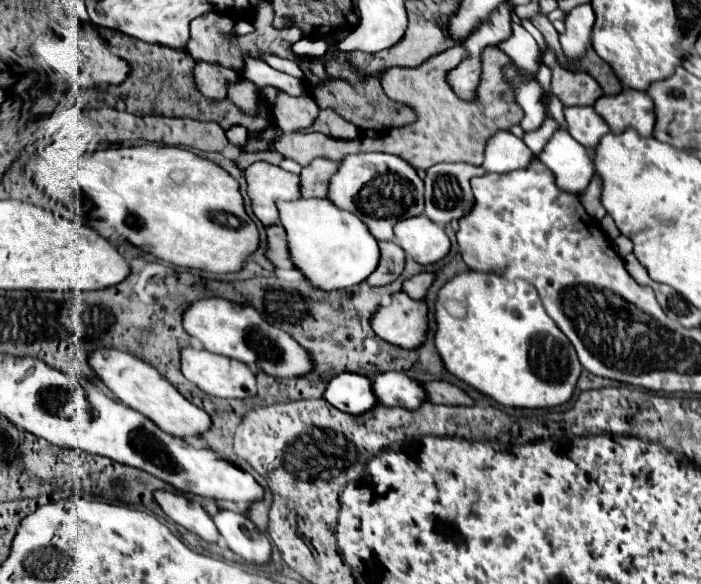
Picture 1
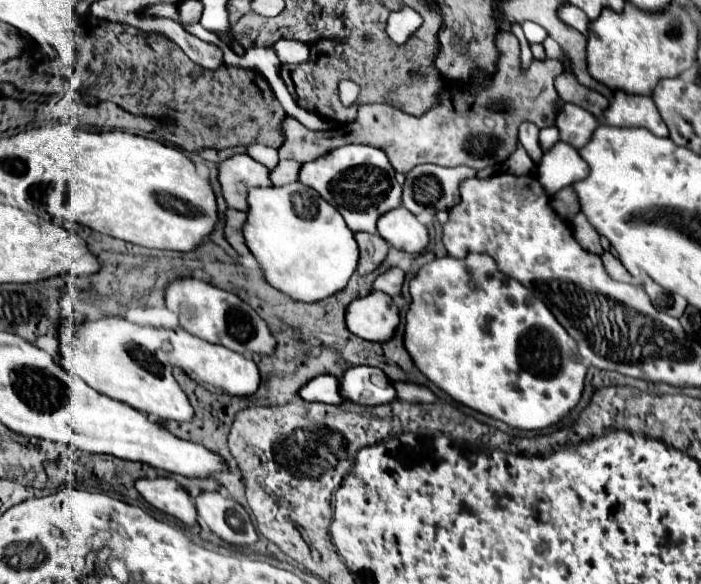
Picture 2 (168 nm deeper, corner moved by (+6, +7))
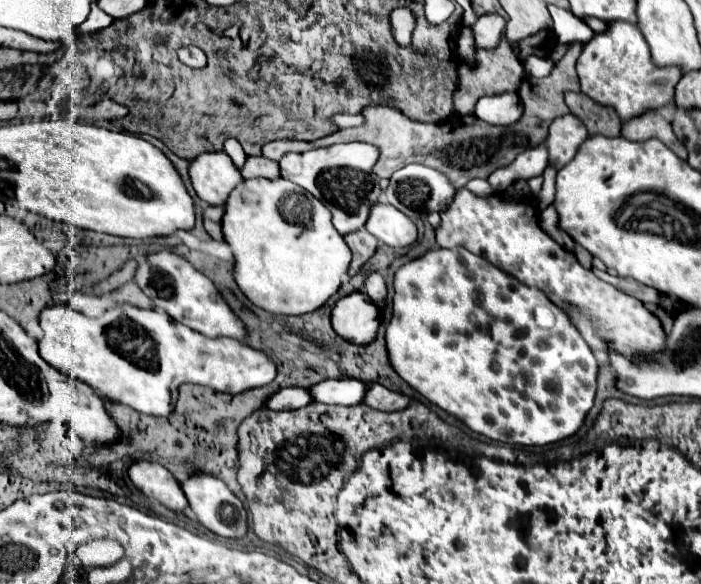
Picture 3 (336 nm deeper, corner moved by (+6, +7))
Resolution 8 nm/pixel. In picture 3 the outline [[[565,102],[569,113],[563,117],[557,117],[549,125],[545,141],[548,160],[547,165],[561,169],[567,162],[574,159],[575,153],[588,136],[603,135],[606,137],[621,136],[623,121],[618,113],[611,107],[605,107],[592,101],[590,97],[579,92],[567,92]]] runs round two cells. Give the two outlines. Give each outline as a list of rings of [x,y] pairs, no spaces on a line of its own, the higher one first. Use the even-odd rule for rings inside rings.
[[[581,91],[567,92],[565,102],[569,113],[578,117],[585,125],[589,136],[621,136],[623,121],[614,108],[595,103],[590,97],[582,94]]]
[[[572,113],[554,119],[549,125],[545,141],[548,153],[547,165],[556,169],[564,167],[567,162],[574,159],[578,148],[588,136],[585,125]]]

